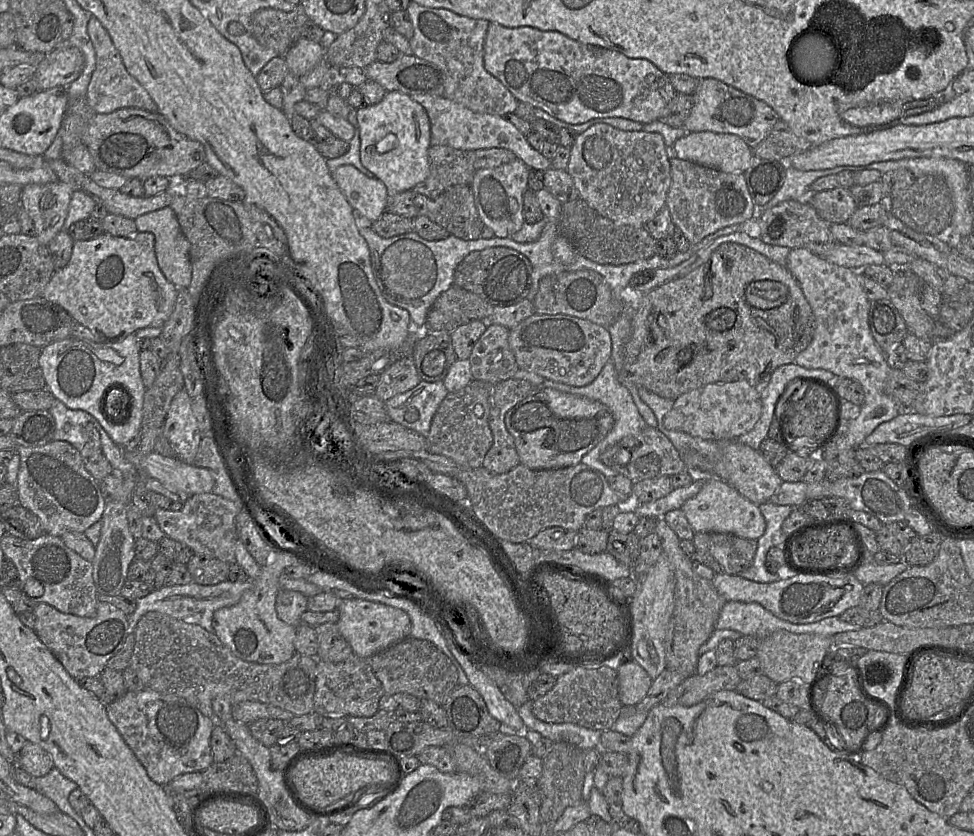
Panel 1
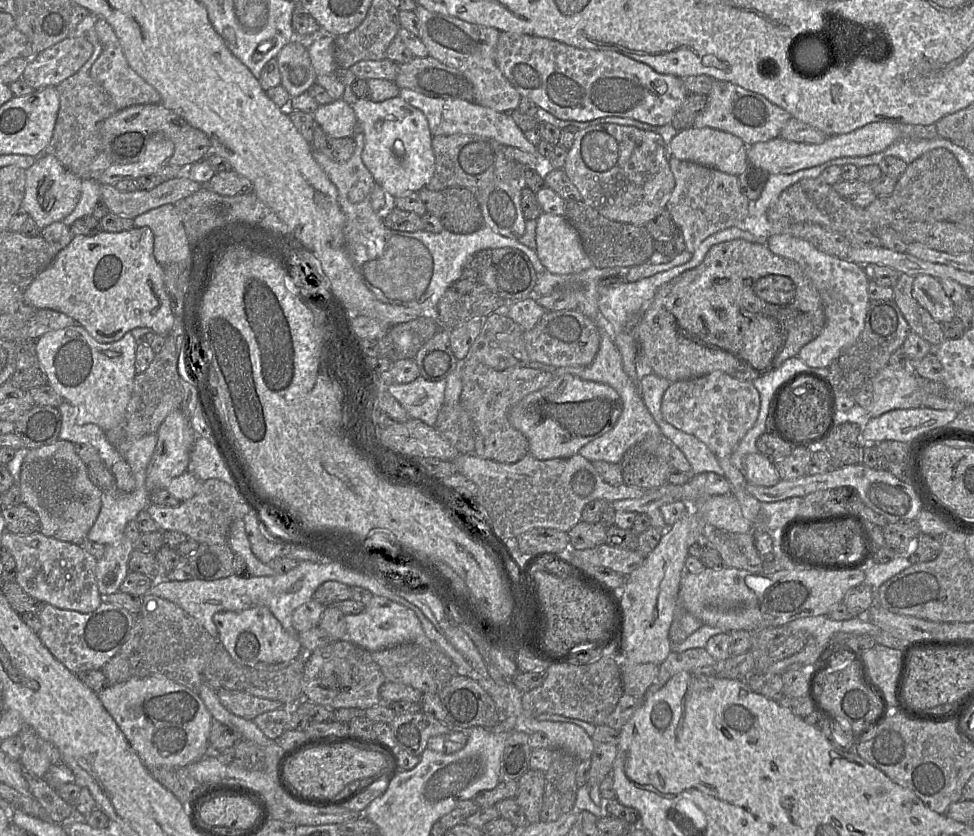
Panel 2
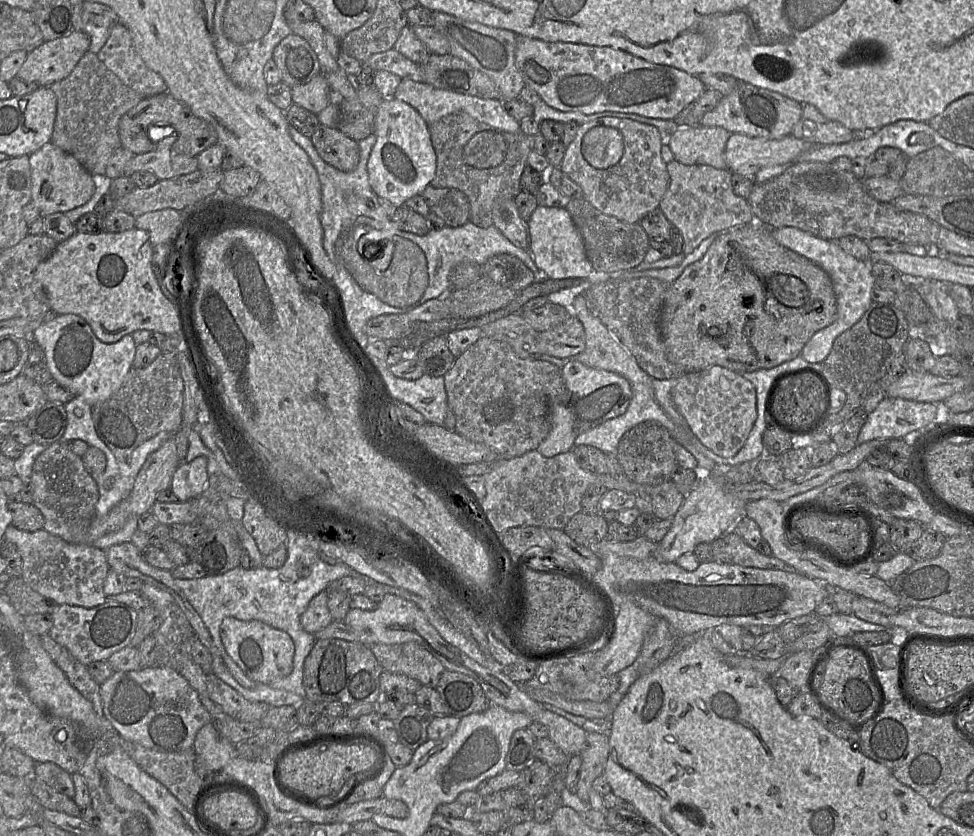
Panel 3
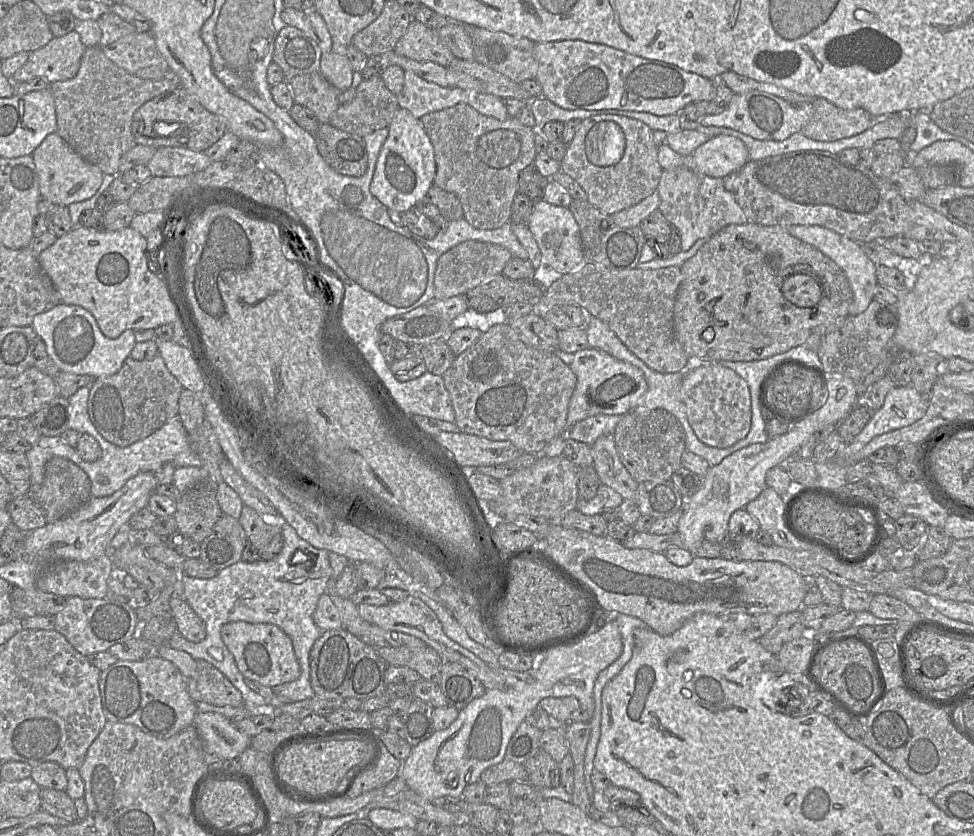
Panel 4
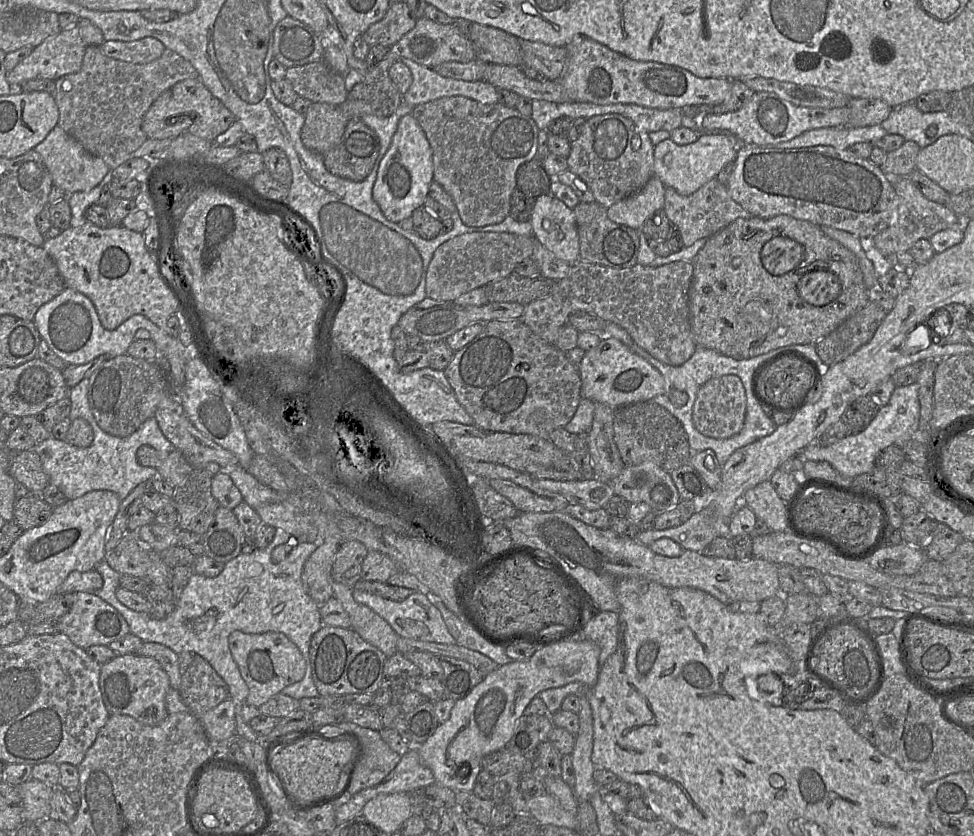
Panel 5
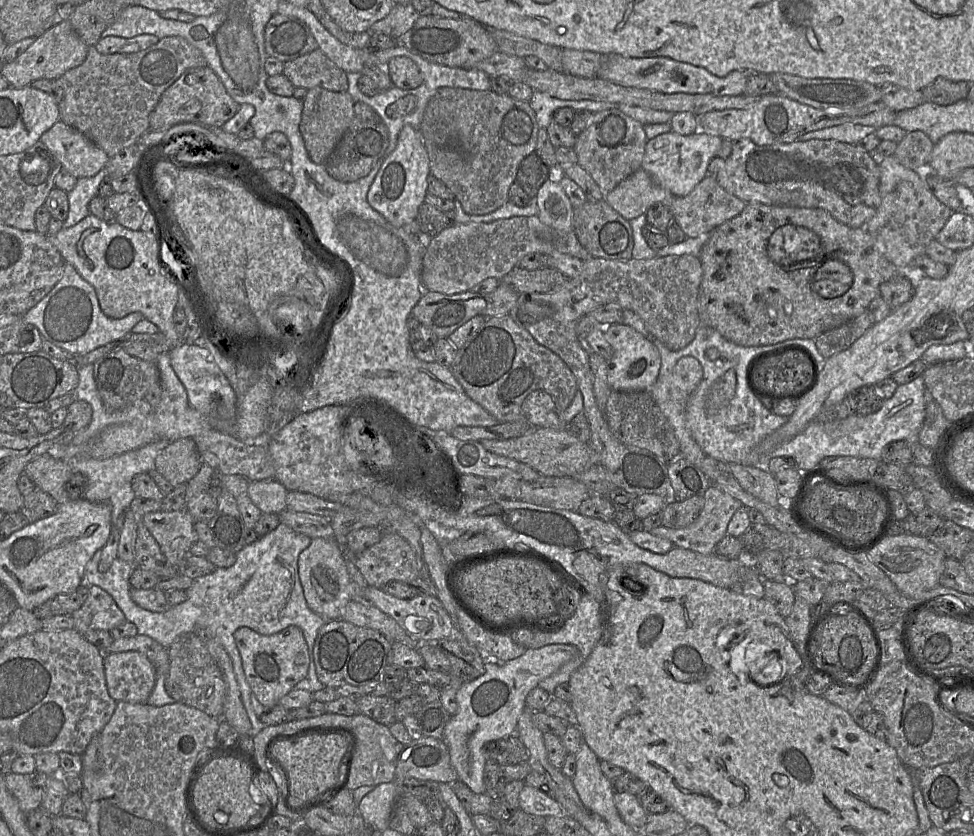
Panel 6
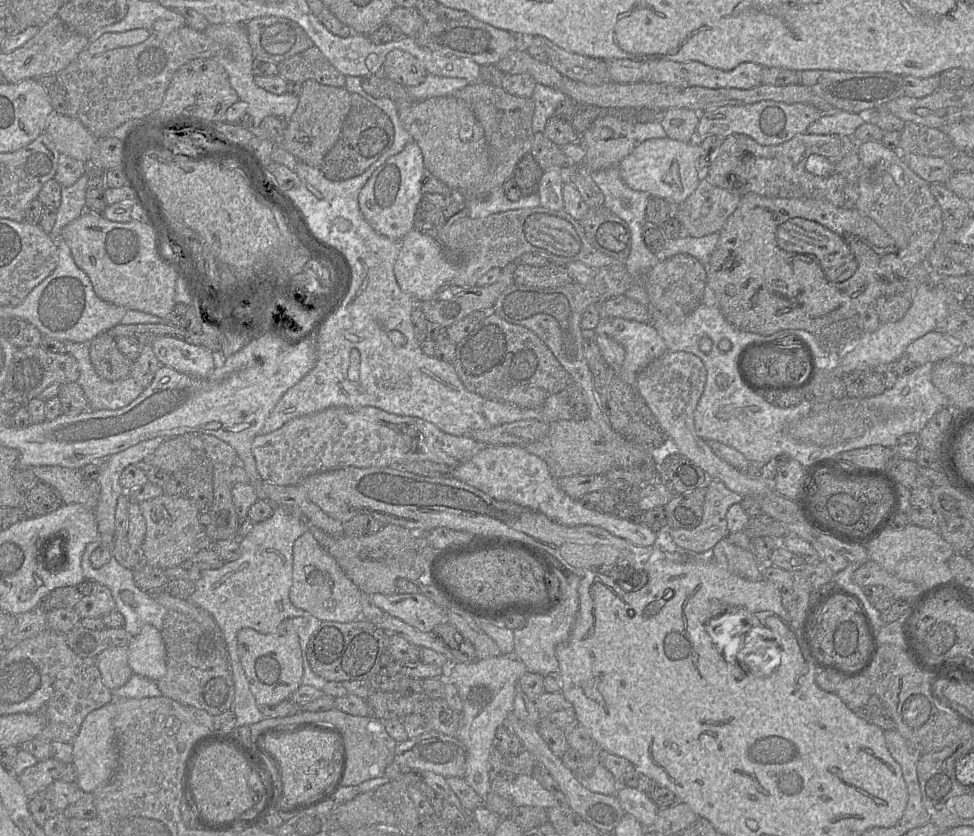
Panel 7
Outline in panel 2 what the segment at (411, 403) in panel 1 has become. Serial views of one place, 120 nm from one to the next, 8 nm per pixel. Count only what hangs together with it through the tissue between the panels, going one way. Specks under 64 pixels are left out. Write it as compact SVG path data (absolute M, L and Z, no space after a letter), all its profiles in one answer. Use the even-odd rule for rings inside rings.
M422 376L405 384L392 384L388 392L405 408L409 418L434 426L444 404L446 379L429 381Z

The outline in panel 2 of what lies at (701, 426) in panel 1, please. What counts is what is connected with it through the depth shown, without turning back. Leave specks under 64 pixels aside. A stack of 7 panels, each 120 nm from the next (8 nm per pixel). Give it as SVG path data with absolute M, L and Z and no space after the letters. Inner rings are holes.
M723 371L672 382L661 403L662 417L667 423L695 436L713 452L731 485L731 494L738 500L743 515L754 526L762 524L761 502L746 490L745 476L732 464L731 457L741 439L755 424L759 408L759 393L752 382L737 380Z

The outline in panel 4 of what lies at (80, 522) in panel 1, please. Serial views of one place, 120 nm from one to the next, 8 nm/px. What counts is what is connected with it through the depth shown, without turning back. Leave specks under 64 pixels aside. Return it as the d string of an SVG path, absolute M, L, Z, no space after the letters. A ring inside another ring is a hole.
M62 457L49 460L41 485L41 507L47 522L73 513L91 498L90 490L90 479L79 466Z

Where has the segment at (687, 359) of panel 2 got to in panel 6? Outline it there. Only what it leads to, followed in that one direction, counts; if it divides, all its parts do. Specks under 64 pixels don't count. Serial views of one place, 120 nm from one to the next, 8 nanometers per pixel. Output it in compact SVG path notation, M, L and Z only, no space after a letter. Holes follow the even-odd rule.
M750 202L746 203L745 208L743 211L733 219L721 224L719 227L715 228L709 235L708 241L705 243L703 246L700 254L699 254L699 259L701 261L702 269L703 269L703 276L702 276L702 281L700 284L699 288L699 293L698 293L698 312L699 312L699 317L700 317L700 325L706 325L709 326L713 329L715 329L717 332L720 333L722 337L727 339L728 341L738 345L738 346L743 346L743 347L754 347L754 346L766 346L766 345L772 345L772 344L777 344L779 342L785 341L785 340L790 340L790 339L815 339L817 336L820 334L834 329L856 317L861 315L863 312L865 312L868 309L868 306L870 305L871 301L879 295L879 289L880 285L883 282L886 282L901 272L907 272L907 274L910 274L909 271L900 271L895 265L893 265L888 259L882 254L880 250L880 246L878 241L870 235L867 230L864 227L860 228L853 228L850 227L837 219L835 219L829 212L827 212L824 209L820 208L801 208L801 207L790 207L790 206L776 206L776 205L767 205L767 204L762 204L758 202Z

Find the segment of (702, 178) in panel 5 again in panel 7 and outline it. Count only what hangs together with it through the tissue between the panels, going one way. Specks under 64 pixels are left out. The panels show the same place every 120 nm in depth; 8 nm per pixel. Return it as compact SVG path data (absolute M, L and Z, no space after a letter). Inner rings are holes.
M649 139L637 144L618 164L621 180L632 190L647 192L667 201L682 204L695 191L703 173L699 168L701 148L698 139L681 142L670 139Z

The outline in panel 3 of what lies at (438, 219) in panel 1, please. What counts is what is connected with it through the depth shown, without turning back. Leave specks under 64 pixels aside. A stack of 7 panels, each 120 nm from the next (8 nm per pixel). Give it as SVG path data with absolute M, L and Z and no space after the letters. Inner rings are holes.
M430 184L421 193L431 212L442 218L449 227L462 226L469 221L470 203L466 194L455 188L434 188Z

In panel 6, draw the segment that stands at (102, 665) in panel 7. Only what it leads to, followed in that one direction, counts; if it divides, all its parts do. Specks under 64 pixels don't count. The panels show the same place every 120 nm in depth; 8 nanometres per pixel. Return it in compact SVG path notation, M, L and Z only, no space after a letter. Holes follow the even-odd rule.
M138 651L113 652L104 656L108 694L116 702L147 703L156 682L156 669Z

